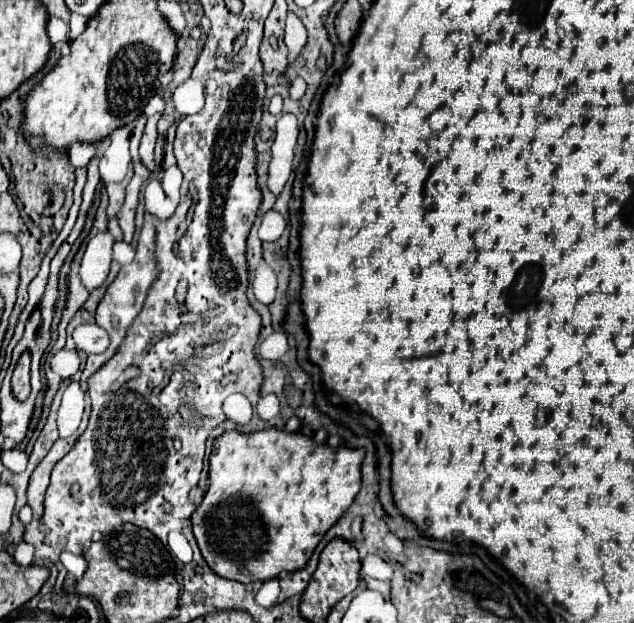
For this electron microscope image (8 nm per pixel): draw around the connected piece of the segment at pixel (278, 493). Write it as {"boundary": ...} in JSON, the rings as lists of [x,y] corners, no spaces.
{"boundary":[[[264,429],[264,431],[256,431],[250,435],[238,433],[238,431],[226,431],[222,433],[212,447],[210,453],[210,487],[208,493],[204,495],[200,507],[194,511],[192,515],[192,527],[194,527],[194,537],[198,541],[198,547],[202,551],[202,557],[206,559],[206,563],[224,579],[234,579],[240,583],[252,583],[252,581],[268,581],[268,579],[276,579],[282,571],[286,573],[296,573],[300,569],[306,567],[306,563],[312,557],[312,551],[316,549],[316,545],[322,541],[322,537],[326,535],[326,531],[342,517],[342,513],[348,511],[348,507],[352,505],[356,493],[360,491],[360,465],[362,465],[362,457],[364,451],[362,449],[350,449],[350,447],[328,447],[328,445],[316,445],[314,439],[304,437],[302,433],[286,433],[284,429]]]}

